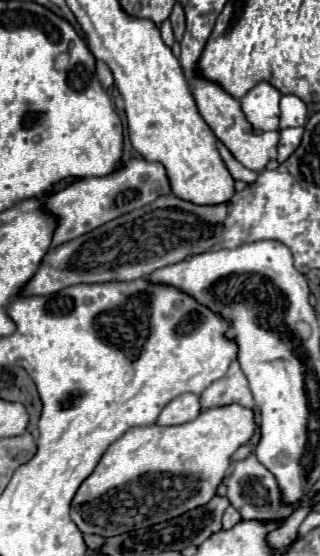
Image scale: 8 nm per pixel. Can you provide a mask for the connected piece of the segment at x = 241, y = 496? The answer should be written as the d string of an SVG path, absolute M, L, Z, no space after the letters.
M249 455L241 461L235 461L223 483L227 487L229 503L241 513L243 519L283 519L283 517L289 517L295 511L295 507L283 505L281 493L277 489L277 481L275 481L273 473L269 473L255 459L255 455Z

